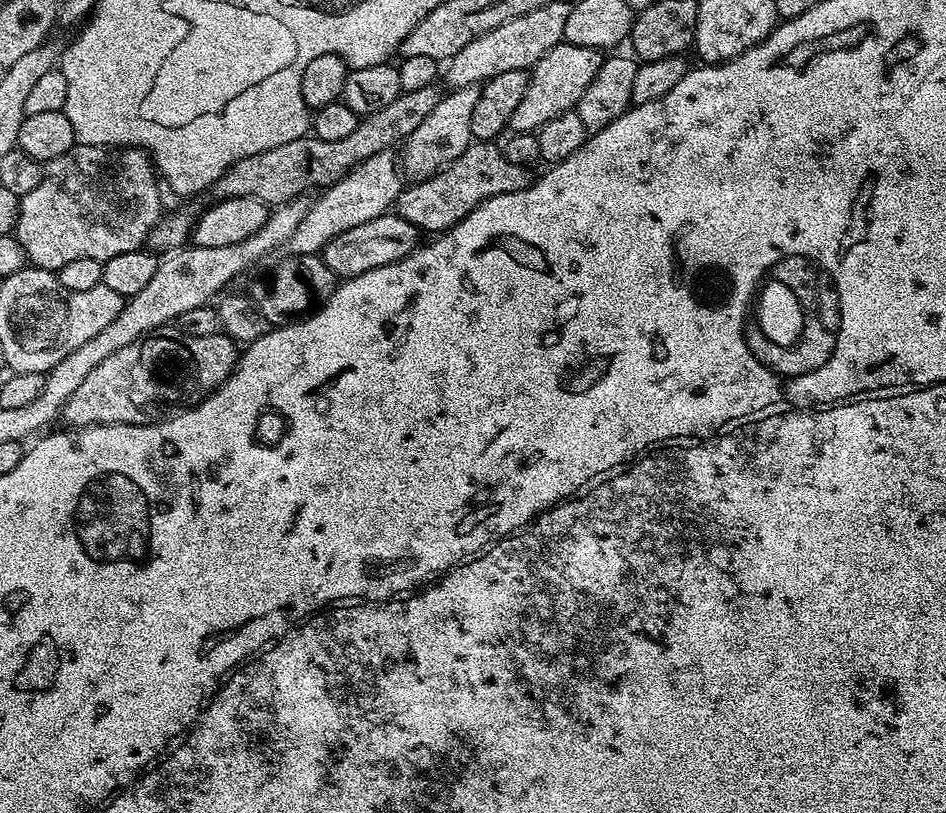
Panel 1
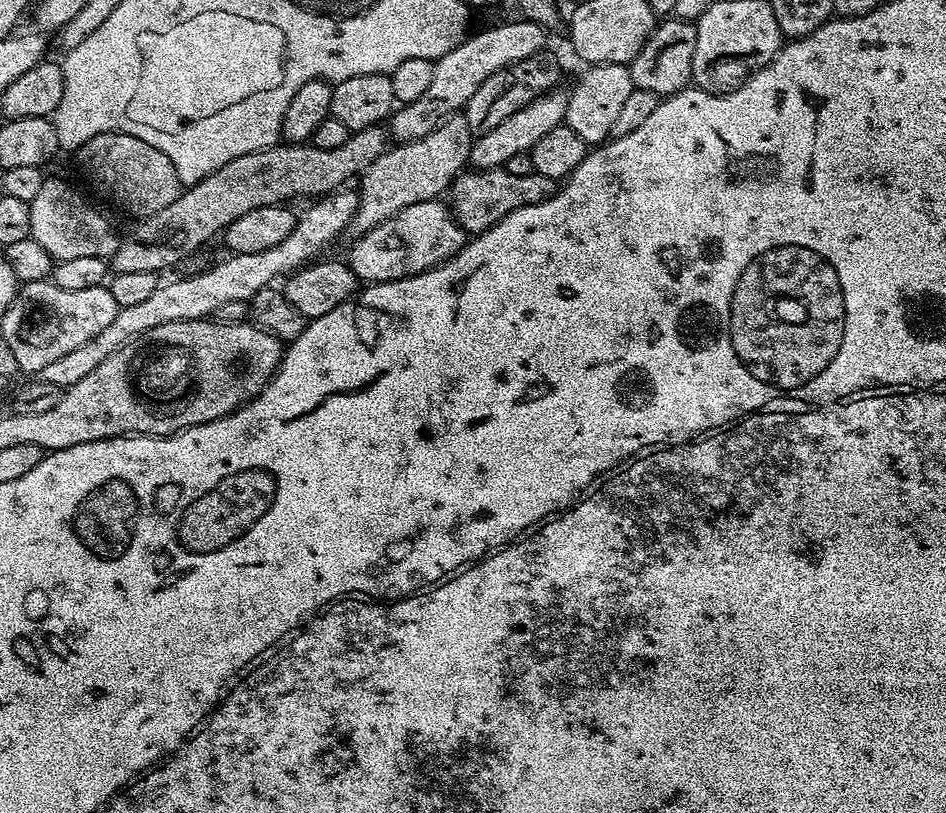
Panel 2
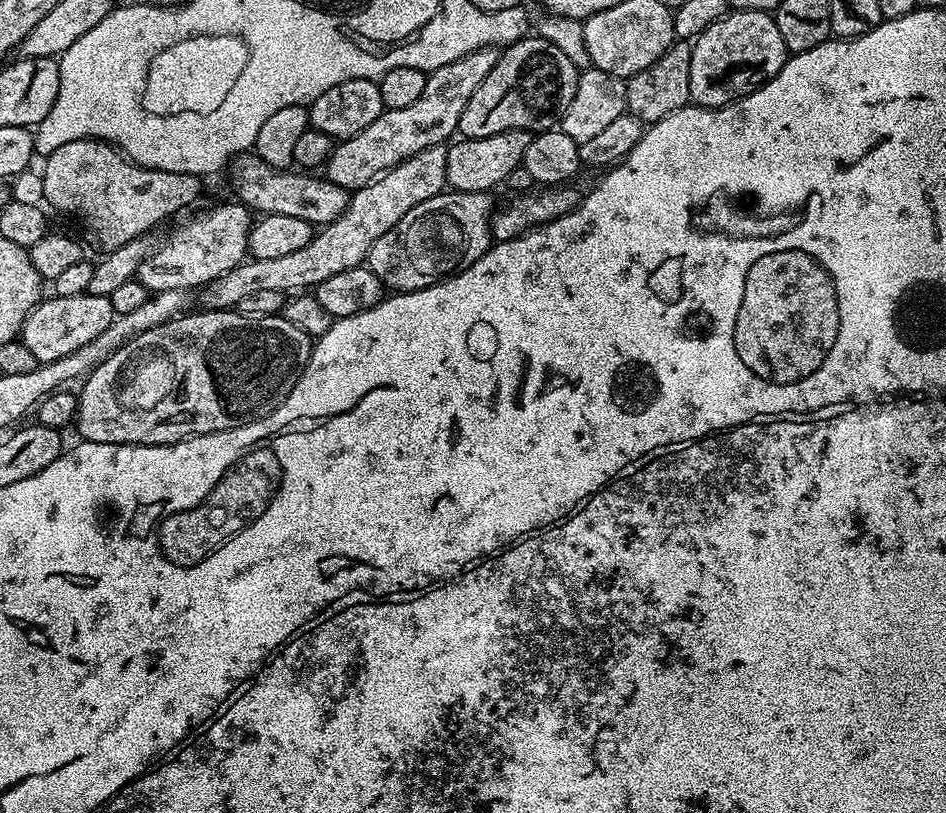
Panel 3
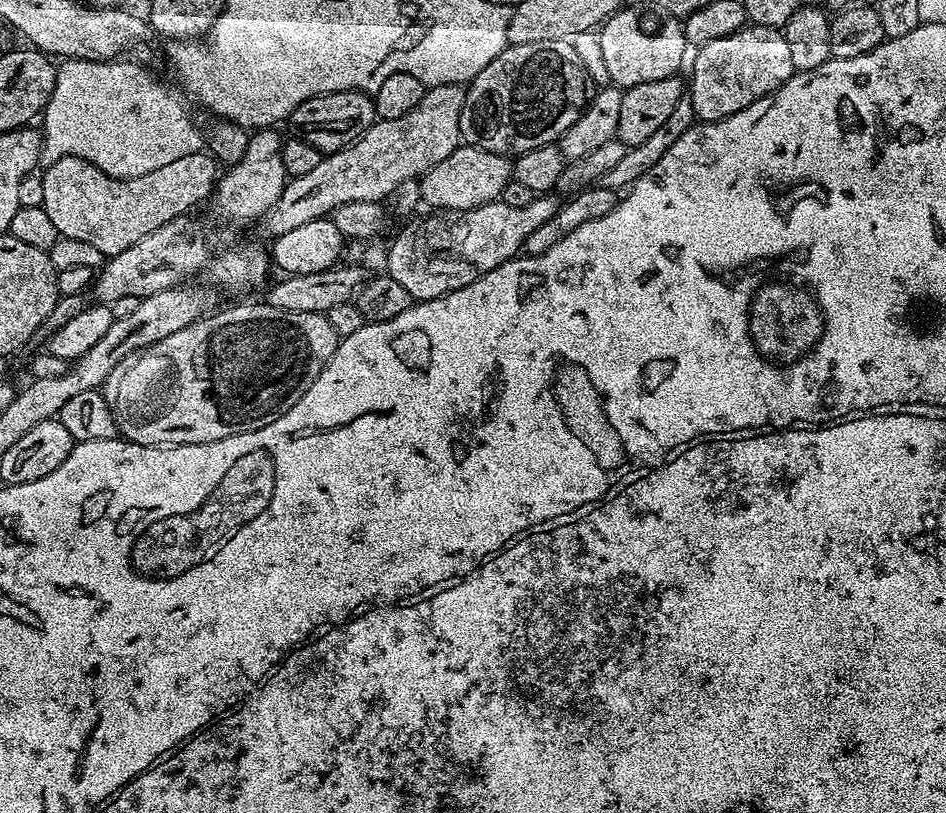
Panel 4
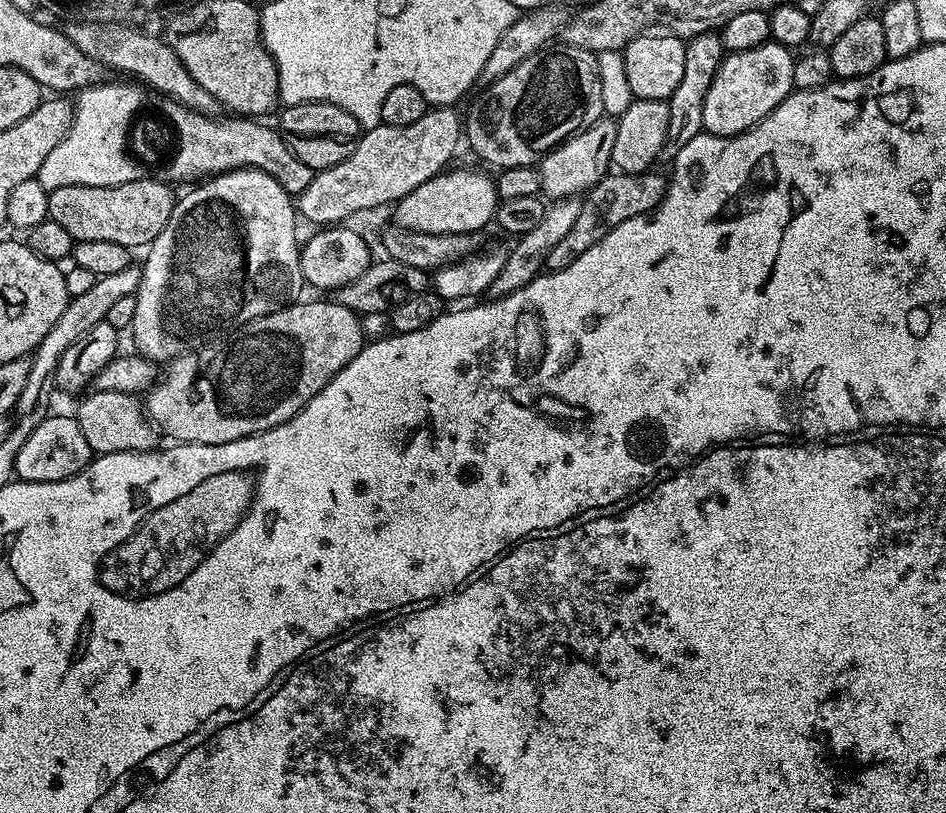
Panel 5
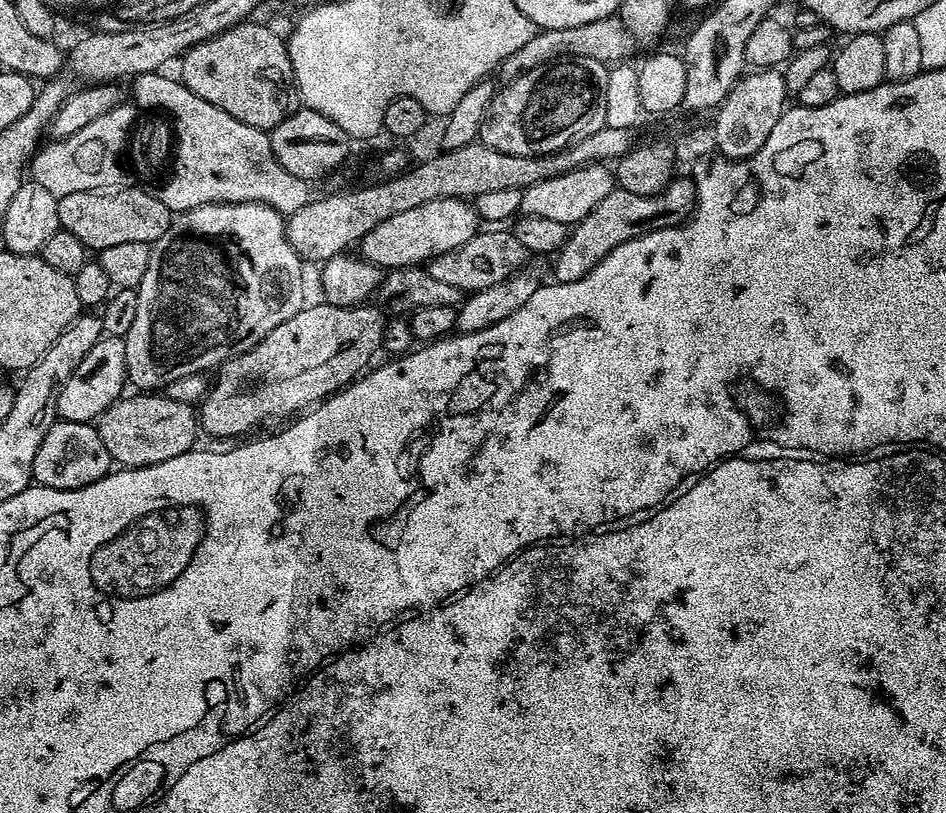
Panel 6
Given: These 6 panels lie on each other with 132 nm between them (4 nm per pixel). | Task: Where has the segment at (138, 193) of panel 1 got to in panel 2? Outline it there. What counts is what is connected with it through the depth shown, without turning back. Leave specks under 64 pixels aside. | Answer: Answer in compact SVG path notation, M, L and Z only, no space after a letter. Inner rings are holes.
M45 179L42 190L38 190L38 198L30 203L31 237L52 256L53 261L87 256L108 258L115 252L118 243L115 230L108 225L107 218L70 181Z

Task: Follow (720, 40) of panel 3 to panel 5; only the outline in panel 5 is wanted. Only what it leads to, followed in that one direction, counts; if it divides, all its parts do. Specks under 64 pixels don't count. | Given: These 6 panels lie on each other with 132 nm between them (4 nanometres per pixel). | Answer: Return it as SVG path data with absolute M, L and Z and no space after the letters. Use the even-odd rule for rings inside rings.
M769 42L762 46L754 46L750 50L727 53L724 59L721 60L718 70L714 74L714 82L710 82L710 90L706 92L706 102L702 102L702 122L704 123L703 131L714 134L715 136L737 136L743 132L749 132L755 124L760 124L762 122L762 118L769 116L771 112L774 111L774 109L776 109L777 106L792 93L792 91L794 91L794 66L796 65L796 61L793 53L788 53L788 50L789 49L783 44Z

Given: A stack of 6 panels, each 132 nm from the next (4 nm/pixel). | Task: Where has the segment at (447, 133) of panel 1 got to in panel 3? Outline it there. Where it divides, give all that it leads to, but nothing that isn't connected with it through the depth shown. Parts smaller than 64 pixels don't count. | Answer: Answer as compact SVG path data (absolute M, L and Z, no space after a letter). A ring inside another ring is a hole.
M444 144L430 146L406 158L389 172L384 172L371 184L355 189L348 197L346 211L334 222L323 225L312 240L302 246L302 250L294 250L283 258L245 259L243 264L230 270L203 291L203 307L208 310L232 310L242 298L258 290L276 290L285 294L312 290L333 274L361 267L368 259L370 246L374 246L374 242L378 242L386 230L394 230L394 226L398 226L398 222L402 222L402 218L410 214L418 202L426 202L426 198L434 198L439 192L445 191L448 182L447 157L448 148Z

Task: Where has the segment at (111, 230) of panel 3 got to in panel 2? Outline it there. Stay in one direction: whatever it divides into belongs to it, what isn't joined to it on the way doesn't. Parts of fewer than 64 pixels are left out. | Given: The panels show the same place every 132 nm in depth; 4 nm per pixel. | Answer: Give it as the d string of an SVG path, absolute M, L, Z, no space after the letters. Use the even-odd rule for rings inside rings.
M103 132L84 143L78 149L78 156L85 170L92 175L93 182L100 188L109 188L113 198L133 208L137 217L166 210L170 202L180 197L182 185L178 170L174 170L174 162L170 162L162 150L154 150L150 142L142 142L142 138L134 138L125 132Z

